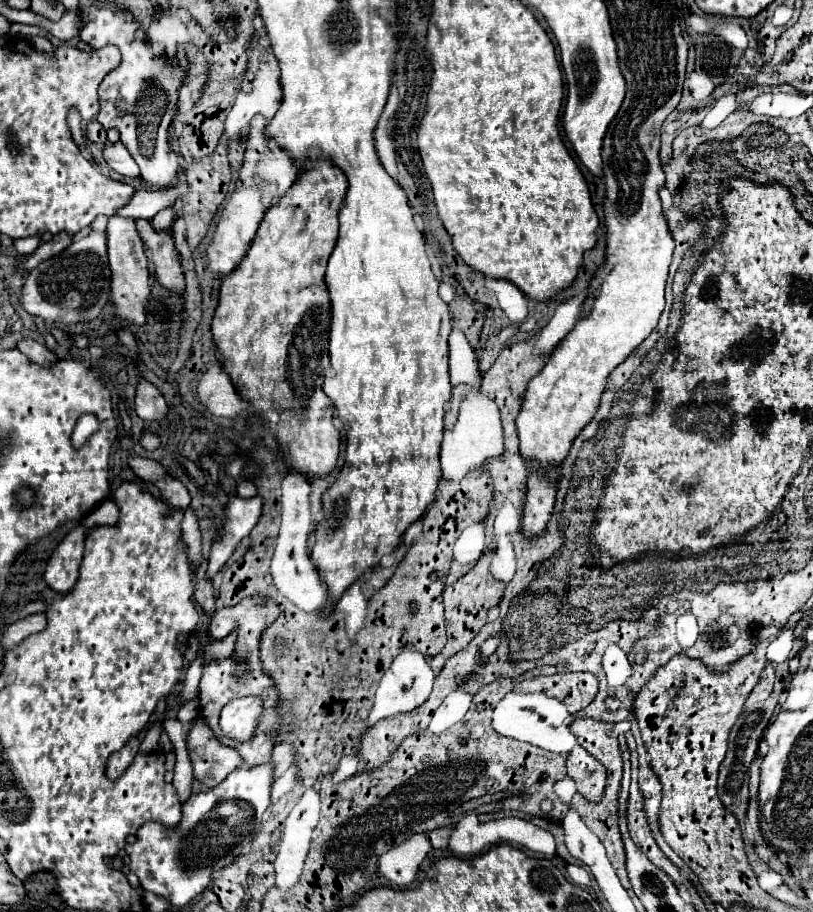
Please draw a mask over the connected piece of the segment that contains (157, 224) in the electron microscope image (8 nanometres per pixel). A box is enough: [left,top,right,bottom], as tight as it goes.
[152,209,174,231]

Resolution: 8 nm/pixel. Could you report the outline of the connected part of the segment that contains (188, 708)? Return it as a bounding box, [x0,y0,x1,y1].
[178,699,198,725]

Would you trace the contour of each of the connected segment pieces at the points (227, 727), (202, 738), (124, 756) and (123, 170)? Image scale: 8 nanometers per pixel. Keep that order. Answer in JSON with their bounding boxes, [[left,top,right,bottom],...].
[[220,697,262,741],[188,717,242,787],[106,737,142,779],[104,143,140,177]]

